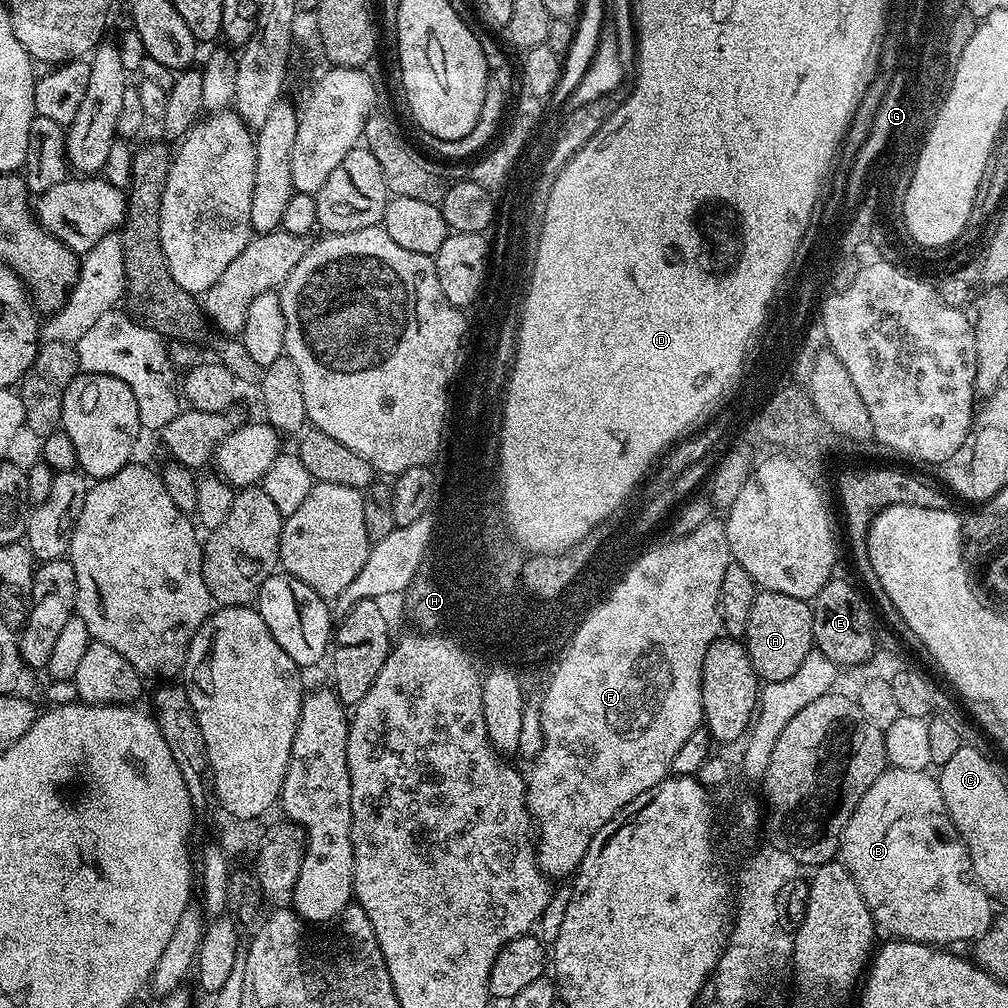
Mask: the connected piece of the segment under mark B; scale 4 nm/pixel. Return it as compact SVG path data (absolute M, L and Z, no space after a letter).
M885 767L884 773L874 781L870 786L870 790L866 790L866 794L862 794L862 798L858 802L854 814L848 820L848 824L845 825L838 856L846 866L846 870L850 870L854 882L858 882L858 890L862 890L862 898L866 898L866 906L870 910L872 920L876 923L877 929L884 931L885 928L889 932L887 934L889 937L901 940L913 940L919 944L931 944L933 946L956 946L952 944L958 943L959 940L975 942L979 940L982 934L986 934L986 930L992 925L994 919L994 911L992 912L994 901L976 883L973 877L972 863L968 857L968 847L956 835L956 828L952 824L952 816L946 810L946 802L942 798L939 779L935 775L928 775L927 771L910 770L909 772L900 772L895 767Z

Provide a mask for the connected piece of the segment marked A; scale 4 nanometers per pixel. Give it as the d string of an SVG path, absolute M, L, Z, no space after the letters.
M757 591L754 607L750 609L750 622L742 637L756 675L764 682L782 682L798 671L806 654L814 651L812 605L809 601L790 598L790 594Z

